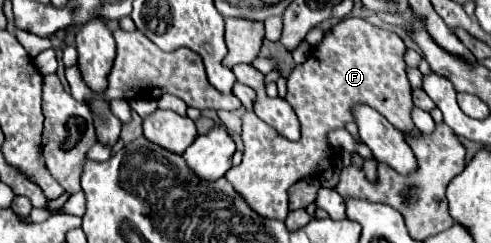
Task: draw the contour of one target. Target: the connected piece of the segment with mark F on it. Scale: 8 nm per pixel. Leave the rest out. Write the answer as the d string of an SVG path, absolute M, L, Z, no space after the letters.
M343 19L331 29L319 47L309 53L309 59L303 65L297 65L287 77L287 95L285 101L293 107L301 123L301 139L289 141L277 133L271 125L261 121L253 113L255 91L247 85L235 83L233 95L247 107L243 115L243 163L227 171L229 183L245 197L245 201L263 217L285 221L287 191L293 183L307 179L315 173L315 167L321 159L333 159L335 151L327 143L327 133L337 127L345 127L347 121L353 121L351 107L365 103L377 109L391 125L395 125L405 135L415 129L411 121L411 85L405 75L405 43L399 35L379 29L365 19Z

